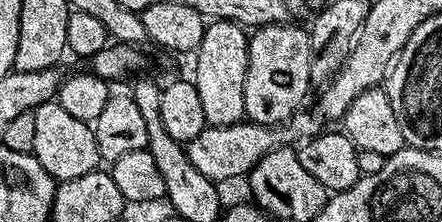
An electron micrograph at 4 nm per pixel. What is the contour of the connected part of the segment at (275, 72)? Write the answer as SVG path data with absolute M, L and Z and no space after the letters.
M295 23L268 24L264 28L257 28L248 38L248 65L246 66L246 106L244 115L253 124L271 124L279 126L292 119L301 111L304 99L308 96L308 88L313 87L310 78L312 65L312 38L307 27L295 28Z

